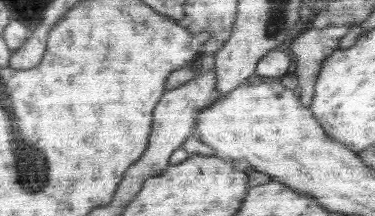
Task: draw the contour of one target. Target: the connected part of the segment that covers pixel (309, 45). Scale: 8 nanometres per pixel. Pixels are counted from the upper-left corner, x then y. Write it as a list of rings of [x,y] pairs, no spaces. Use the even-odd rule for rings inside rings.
[[[328,25],[324,29],[306,29],[299,32],[289,45],[288,54],[292,63],[296,63],[295,75],[301,87],[300,101],[309,106],[314,96],[314,84],[325,59],[340,48],[340,39],[349,31],[350,25]]]

